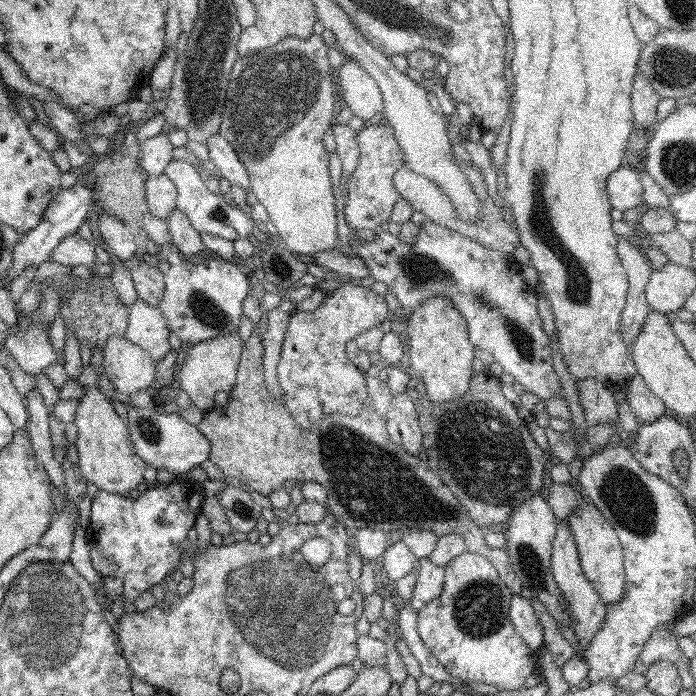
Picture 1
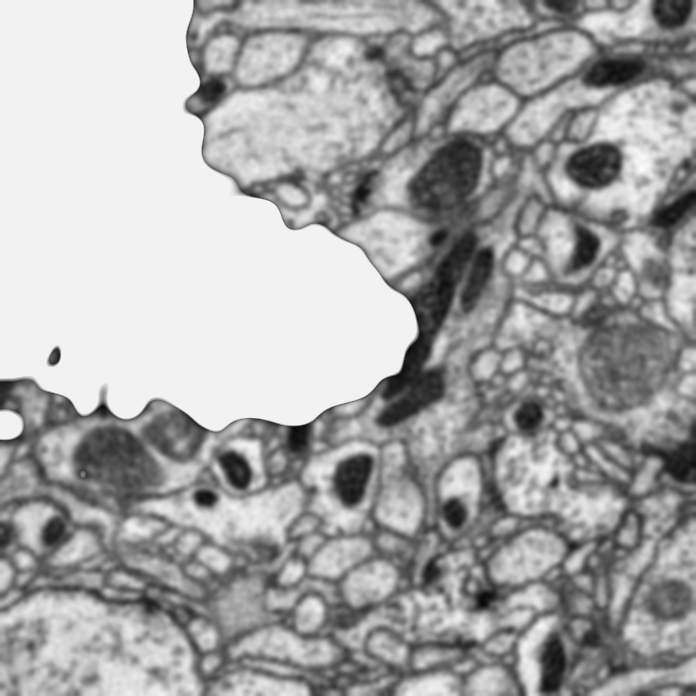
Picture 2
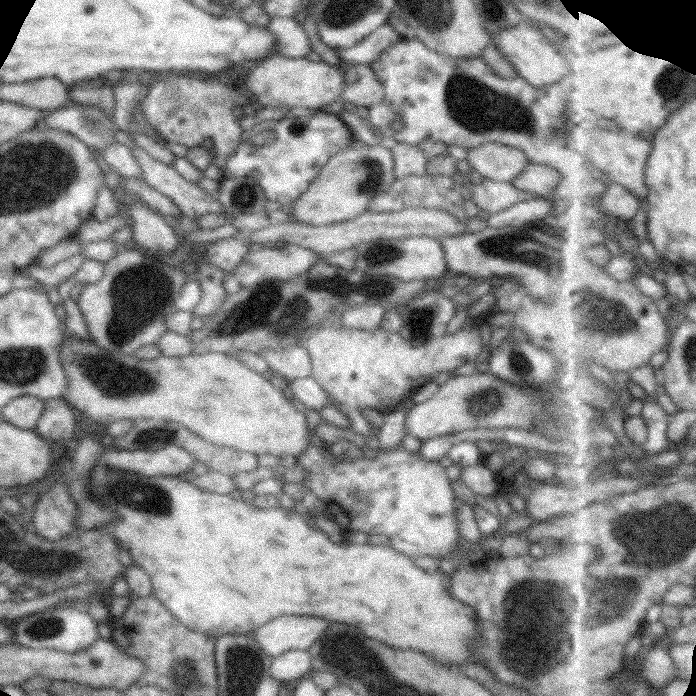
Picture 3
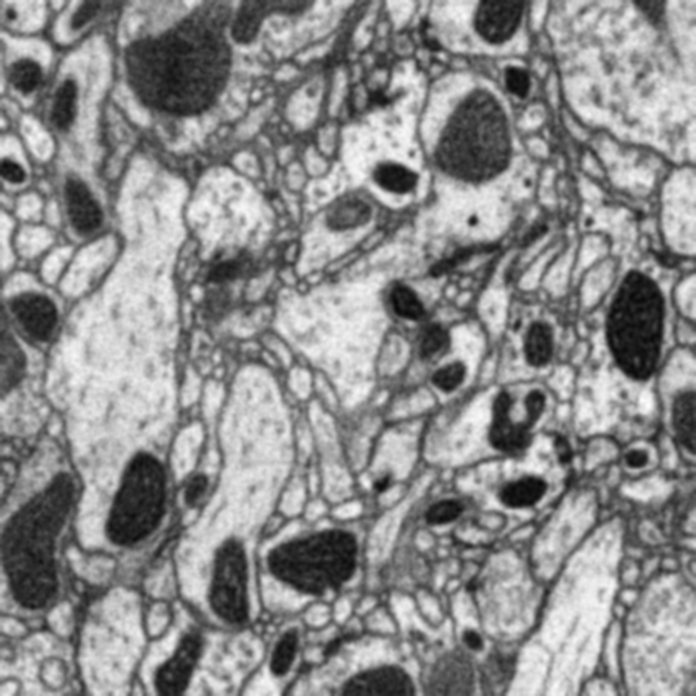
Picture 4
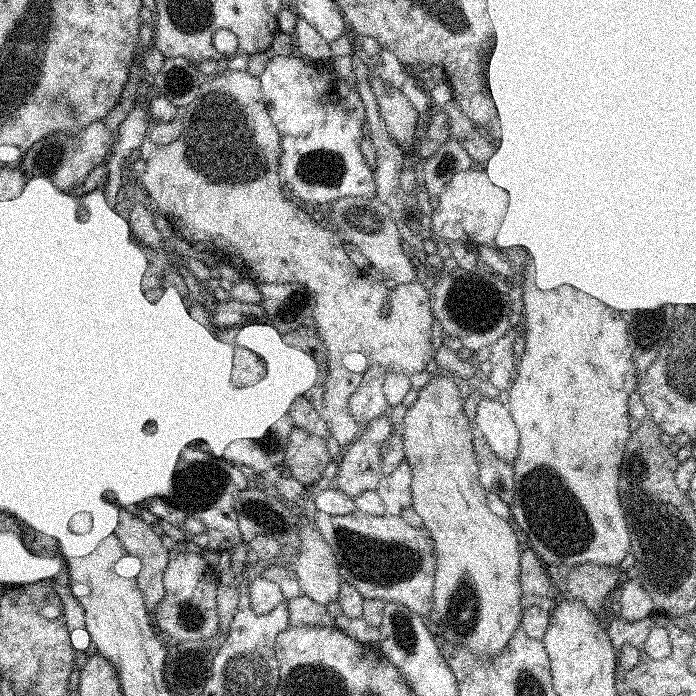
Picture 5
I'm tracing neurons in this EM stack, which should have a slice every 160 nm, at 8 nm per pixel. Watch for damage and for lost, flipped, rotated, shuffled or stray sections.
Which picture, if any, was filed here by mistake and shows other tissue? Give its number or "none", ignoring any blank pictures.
none

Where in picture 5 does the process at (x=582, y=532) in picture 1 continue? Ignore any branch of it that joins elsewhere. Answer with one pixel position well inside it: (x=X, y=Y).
(x=583, y=660)

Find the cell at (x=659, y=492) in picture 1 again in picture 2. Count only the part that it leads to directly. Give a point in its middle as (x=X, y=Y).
(x=480, y=8)

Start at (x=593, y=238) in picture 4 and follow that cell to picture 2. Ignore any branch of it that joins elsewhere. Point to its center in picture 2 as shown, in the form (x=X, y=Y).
(x=308, y=615)

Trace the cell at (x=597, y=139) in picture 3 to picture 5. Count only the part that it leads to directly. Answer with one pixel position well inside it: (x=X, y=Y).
(x=59, y=162)

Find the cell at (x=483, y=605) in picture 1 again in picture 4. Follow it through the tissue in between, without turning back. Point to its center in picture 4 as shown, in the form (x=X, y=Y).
(x=192, y=676)

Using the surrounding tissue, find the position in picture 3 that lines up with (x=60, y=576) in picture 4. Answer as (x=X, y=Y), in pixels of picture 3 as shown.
(x=18, y=517)

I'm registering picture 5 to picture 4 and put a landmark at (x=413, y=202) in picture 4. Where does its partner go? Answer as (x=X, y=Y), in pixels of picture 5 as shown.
(x=282, y=202)

